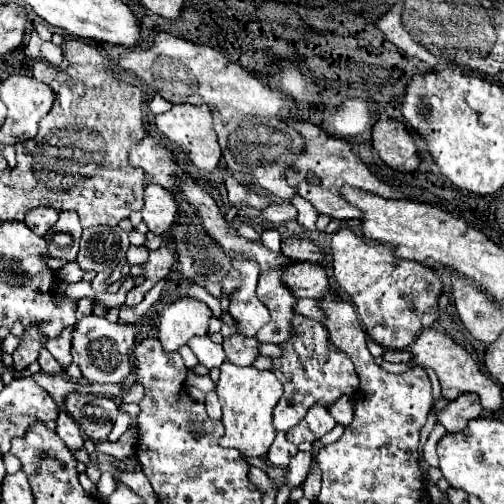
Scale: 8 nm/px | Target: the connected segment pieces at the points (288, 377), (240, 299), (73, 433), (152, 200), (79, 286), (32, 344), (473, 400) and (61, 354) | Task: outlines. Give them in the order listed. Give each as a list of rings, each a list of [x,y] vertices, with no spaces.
[[[297,314],[293,316],[293,328],[297,328],[297,336],[293,336],[293,340],[287,340],[285,344],[279,344],[281,356],[273,358],[273,368],[271,368],[271,372],[285,386],[285,392],[277,402],[273,414],[275,428],[283,432],[291,430],[297,422],[301,422],[311,406],[321,404],[329,408],[341,396],[357,394],[359,388],[359,378],[353,368],[353,362],[333,344],[329,344],[327,330],[323,328],[321,322]]]
[[[233,258],[233,270],[223,278],[223,292],[231,300],[229,314],[243,336],[255,336],[269,322],[267,308],[255,296],[259,274],[257,262]]]
[[[59,410],[59,416],[57,416],[57,430],[59,438],[67,444],[67,448],[71,450],[77,450],[83,446],[83,438],[81,438],[81,430],[77,426],[77,422],[65,412],[65,410]]]
[[[157,184],[145,186],[145,204],[143,204],[143,222],[147,224],[149,232],[165,234],[177,214],[177,202],[171,192]]]
[[[81,280],[77,284],[65,284],[67,286],[67,296],[75,296],[75,300],[79,298],[89,298],[89,300],[95,300],[95,292],[91,290],[91,284],[87,280]]]
[[[23,334],[19,348],[13,352],[13,362],[15,362],[13,368],[15,370],[27,368],[31,362],[35,362],[39,358],[41,348],[43,348],[43,344],[39,340],[31,340],[27,334]]]
[[[471,392],[461,394],[457,400],[449,400],[449,404],[437,412],[437,420],[447,428],[447,432],[461,432],[469,420],[479,418],[483,412],[479,398]]]
[[[65,328],[59,338],[47,340],[47,344],[45,344],[45,348],[51,352],[51,356],[61,364],[63,372],[71,364],[71,334],[73,334],[73,328]]]

